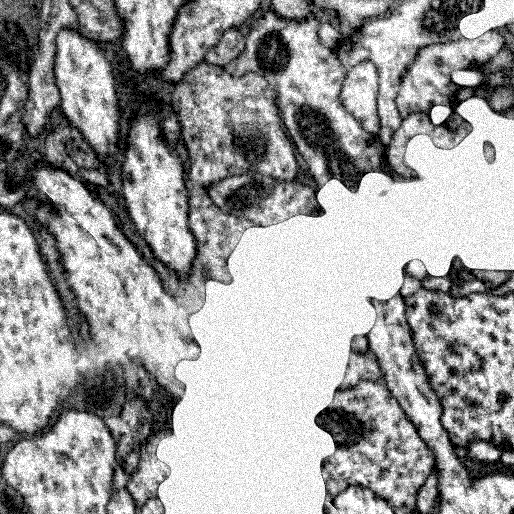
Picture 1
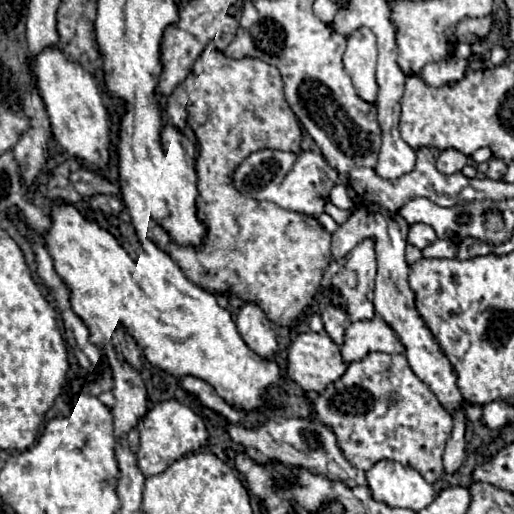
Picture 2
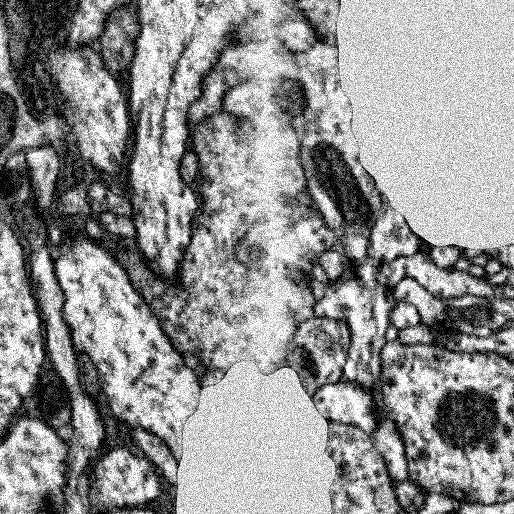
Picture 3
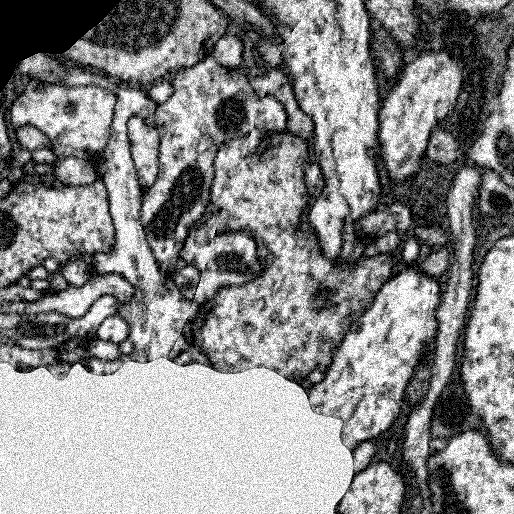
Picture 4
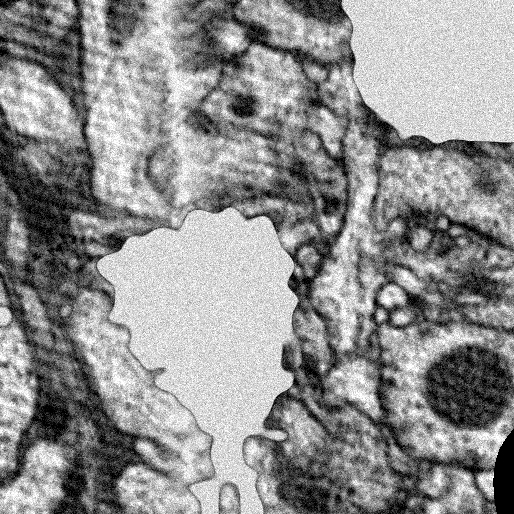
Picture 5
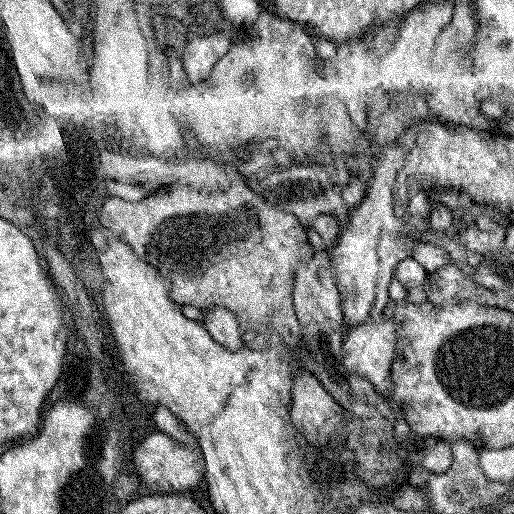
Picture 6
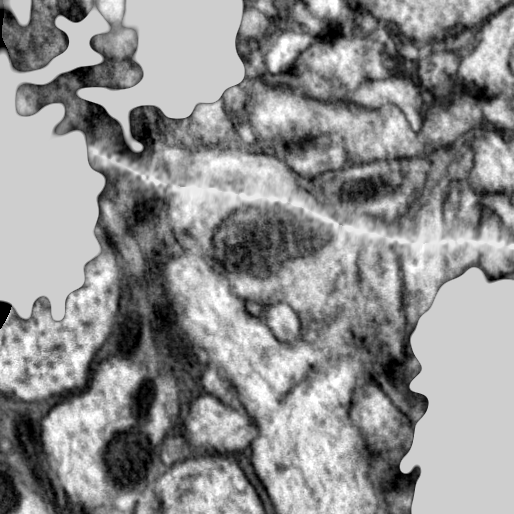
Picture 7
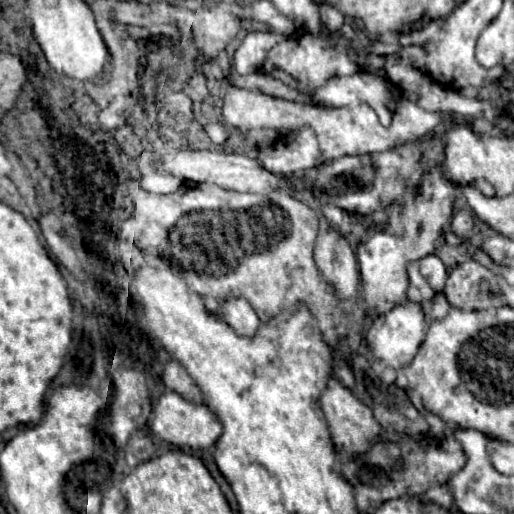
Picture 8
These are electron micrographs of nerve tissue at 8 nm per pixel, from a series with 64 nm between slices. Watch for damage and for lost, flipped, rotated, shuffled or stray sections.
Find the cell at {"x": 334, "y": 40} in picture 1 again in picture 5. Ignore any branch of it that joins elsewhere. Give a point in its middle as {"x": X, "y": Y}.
{"x": 314, "y": 72}

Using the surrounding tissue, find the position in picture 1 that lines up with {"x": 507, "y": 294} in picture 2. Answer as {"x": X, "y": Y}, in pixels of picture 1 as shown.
{"x": 501, "y": 337}

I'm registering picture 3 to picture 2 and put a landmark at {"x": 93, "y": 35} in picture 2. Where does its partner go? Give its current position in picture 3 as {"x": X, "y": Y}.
{"x": 130, "y": 53}

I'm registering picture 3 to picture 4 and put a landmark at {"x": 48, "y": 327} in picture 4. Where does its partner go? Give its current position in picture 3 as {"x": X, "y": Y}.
{"x": 471, "y": 314}

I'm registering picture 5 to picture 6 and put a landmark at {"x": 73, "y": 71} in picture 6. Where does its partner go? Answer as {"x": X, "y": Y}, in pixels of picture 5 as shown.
{"x": 68, "y": 130}

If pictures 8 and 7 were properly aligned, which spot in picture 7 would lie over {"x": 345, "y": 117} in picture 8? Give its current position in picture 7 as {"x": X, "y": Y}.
{"x": 376, "y": 121}

